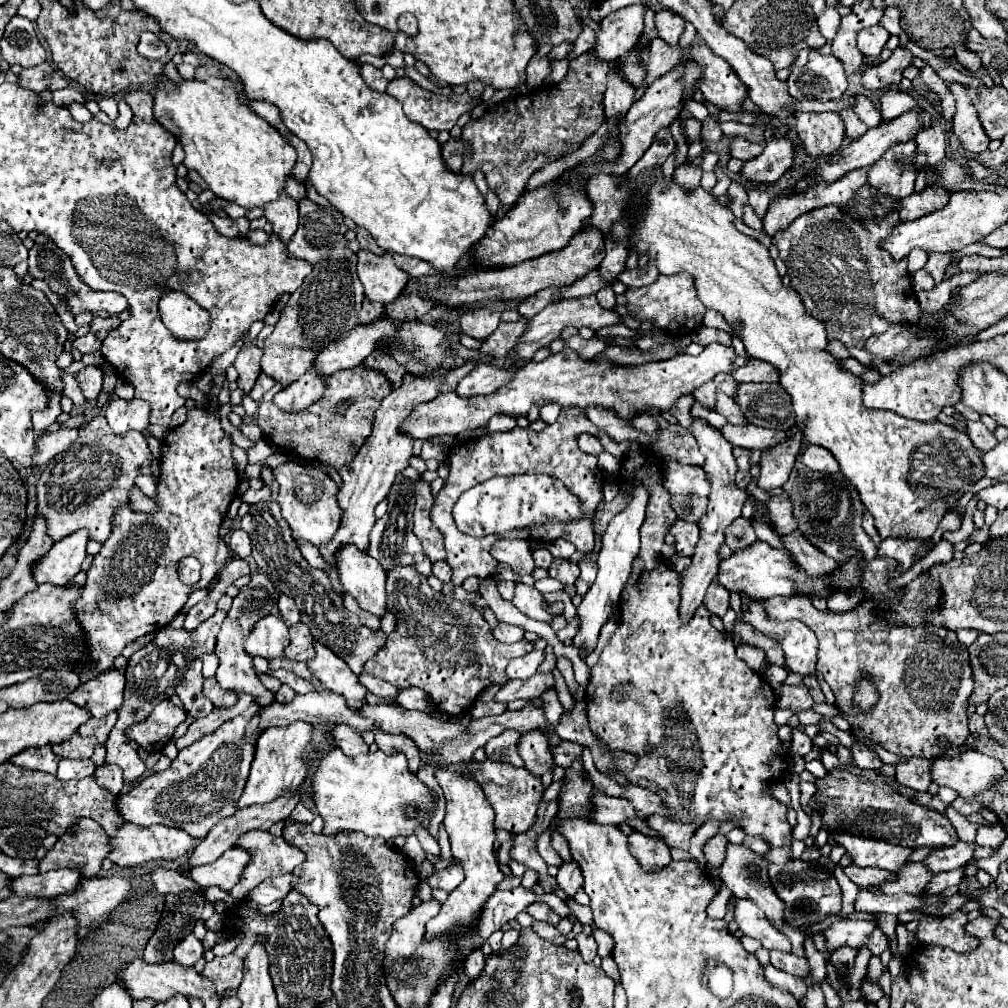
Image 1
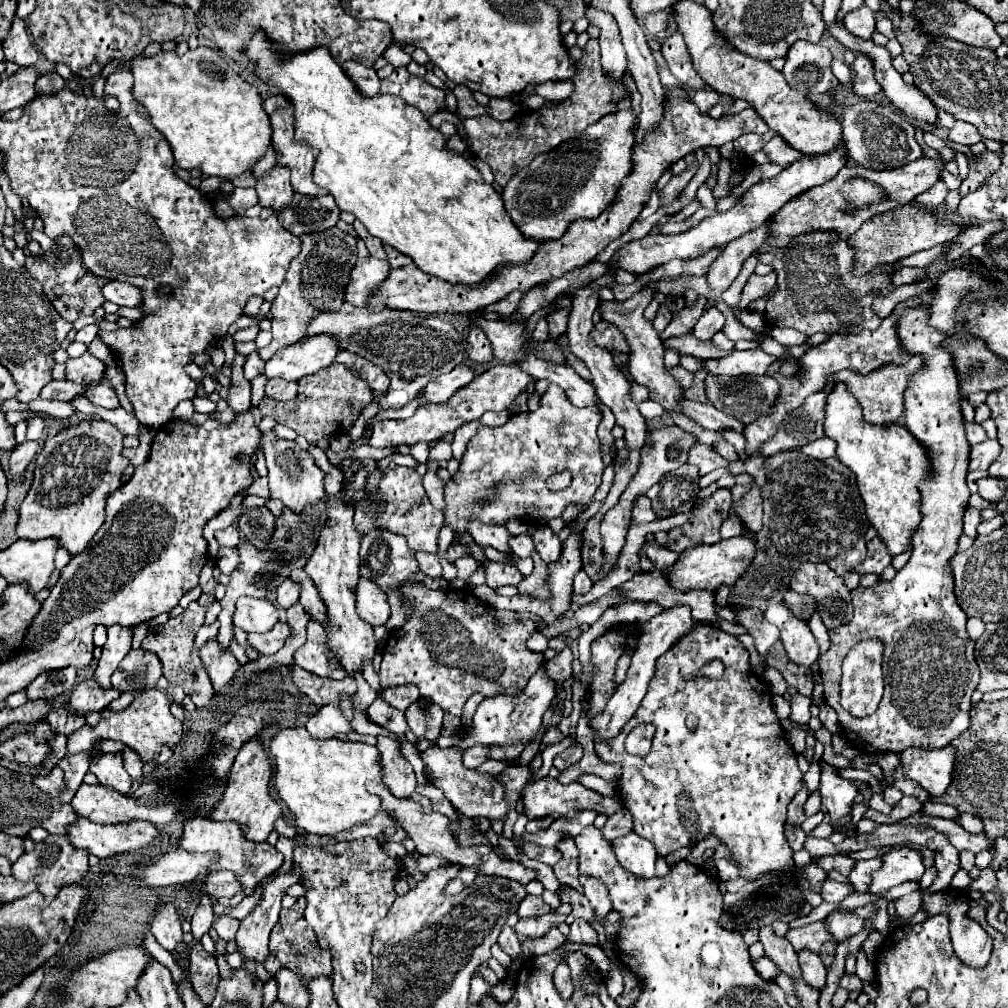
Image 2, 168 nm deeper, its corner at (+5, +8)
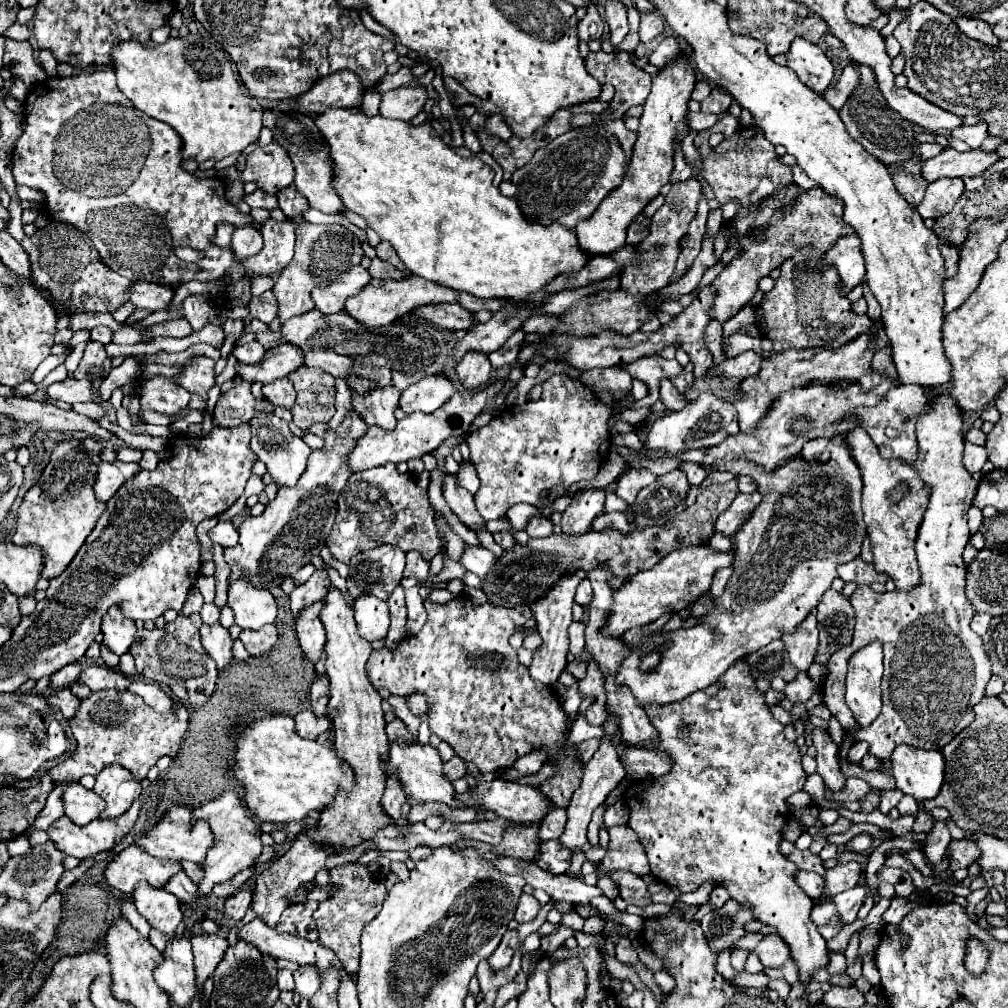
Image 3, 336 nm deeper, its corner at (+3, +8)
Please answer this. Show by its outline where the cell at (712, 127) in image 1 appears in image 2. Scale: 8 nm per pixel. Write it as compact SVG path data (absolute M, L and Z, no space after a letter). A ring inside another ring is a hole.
M697 90L695 96L693 96L693 102L699 106L701 112L707 112L711 106L719 104L721 100L723 100L723 96L713 92L713 90Z

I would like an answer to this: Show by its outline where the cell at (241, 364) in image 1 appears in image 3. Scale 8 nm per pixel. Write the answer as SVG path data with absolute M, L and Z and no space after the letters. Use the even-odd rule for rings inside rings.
M235 378L235 384L229 392L221 394L215 410L213 410L213 424L233 428L243 422L249 422L253 418L255 398L251 394L251 384L245 380Z

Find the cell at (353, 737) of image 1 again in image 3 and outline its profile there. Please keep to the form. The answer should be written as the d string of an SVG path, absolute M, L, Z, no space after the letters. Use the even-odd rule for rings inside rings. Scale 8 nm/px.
M307 710L307 712L299 712L295 716L295 724L297 724L299 736L303 736L307 740L317 740L319 734L329 730L331 720L327 716L315 716L311 710Z

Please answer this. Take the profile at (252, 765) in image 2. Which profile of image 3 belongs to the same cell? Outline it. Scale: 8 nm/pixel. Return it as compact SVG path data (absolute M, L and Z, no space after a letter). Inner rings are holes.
M225 790L225 794L221 794L219 798L199 806L193 810L195 818L203 818L211 824L211 830L215 834L215 846L209 850L203 870L205 870L205 878L199 882L199 896L207 896L211 894L211 888L215 884L227 882L231 880L237 872L245 870L245 868L253 868L257 864L257 858L263 850L261 844L261 826L249 816L247 812L247 804L243 804L243 794L239 790Z

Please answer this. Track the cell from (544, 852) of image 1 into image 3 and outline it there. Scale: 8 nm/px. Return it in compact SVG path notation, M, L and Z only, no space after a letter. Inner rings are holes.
M547 840L539 848L539 860L535 864L553 874L565 874L571 864L571 852L559 840Z

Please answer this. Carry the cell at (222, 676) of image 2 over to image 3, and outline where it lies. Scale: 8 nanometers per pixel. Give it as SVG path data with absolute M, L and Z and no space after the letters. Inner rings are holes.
M203 624L201 644L203 644L205 652L217 662L219 670L227 668L227 664L233 662L233 652L231 652L233 640L231 640L229 632L221 624L215 624L215 626L205 626Z

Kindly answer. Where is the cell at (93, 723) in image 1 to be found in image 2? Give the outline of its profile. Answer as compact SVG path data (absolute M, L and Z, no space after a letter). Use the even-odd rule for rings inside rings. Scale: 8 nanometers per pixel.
M89 678L89 680L83 680L75 686L73 694L71 694L71 706L79 712L79 714L85 714L89 710L95 710L99 712L101 708L109 706L121 692L115 690L115 688L101 688L97 684L95 678Z

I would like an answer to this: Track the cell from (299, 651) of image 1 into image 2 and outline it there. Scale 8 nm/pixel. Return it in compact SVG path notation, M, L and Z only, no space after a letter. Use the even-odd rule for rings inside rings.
M279 622L271 632L265 634L257 634L257 632L249 632L247 634L247 644L251 648L255 648L259 654L275 654L287 640L289 636L289 626Z

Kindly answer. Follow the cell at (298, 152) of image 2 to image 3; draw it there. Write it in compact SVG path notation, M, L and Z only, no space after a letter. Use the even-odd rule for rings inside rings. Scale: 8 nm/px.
M283 100L279 106L265 110L263 126L273 132L273 140L283 146L293 164L295 164L295 186L297 190L309 200L311 208L321 210L323 214L337 214L343 210L343 202L339 200L337 192L331 188L331 160L327 142L323 140L321 132L317 130L311 116L295 110L295 100ZM321 162L321 168L315 168Z

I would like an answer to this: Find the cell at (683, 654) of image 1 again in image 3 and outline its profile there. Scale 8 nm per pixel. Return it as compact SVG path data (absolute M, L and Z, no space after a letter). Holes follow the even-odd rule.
M739 658L717 684L711 684L703 692L693 692L687 700L681 700L679 704L663 704L663 708L651 704L645 712L653 728L659 732L655 750L661 750L671 758L671 770L667 774L633 782L625 790L625 802L631 810L627 824L635 830L647 850L651 874L669 886L677 886L681 892L691 892L705 880L725 886L733 900L755 910L757 920L773 926L789 944L791 958L799 966L799 980L807 984L815 970L825 968L829 950L823 936L819 936L819 930L809 920L815 902L795 880L795 874L799 872L797 864L791 864L787 856L779 852L783 826L791 816L787 798L805 786L807 774L801 768L797 744L785 738L783 724L771 716L765 696L757 692L747 660ZM681 722L689 724L689 738L677 736Z

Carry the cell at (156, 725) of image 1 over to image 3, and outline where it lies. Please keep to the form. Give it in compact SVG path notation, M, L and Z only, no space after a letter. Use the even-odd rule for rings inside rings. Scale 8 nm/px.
M127 690L91 692L89 698L81 702L81 708L75 718L71 718L71 732L77 740L75 754L71 756L71 760L53 766L49 774L55 784L65 780L79 782L81 776L95 776L105 766L117 762L123 764L123 768L127 768L137 780L143 780L149 768L153 768L161 756L177 756L187 724L189 712L181 702L175 702L171 714L157 714L149 704L145 704L141 696L135 696Z

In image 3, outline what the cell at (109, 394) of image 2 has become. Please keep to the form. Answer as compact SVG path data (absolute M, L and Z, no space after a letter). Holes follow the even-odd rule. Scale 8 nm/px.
M67 378L63 382L55 382L47 388L47 394L55 400L75 404L75 402L93 402L97 398L97 390L89 380Z

